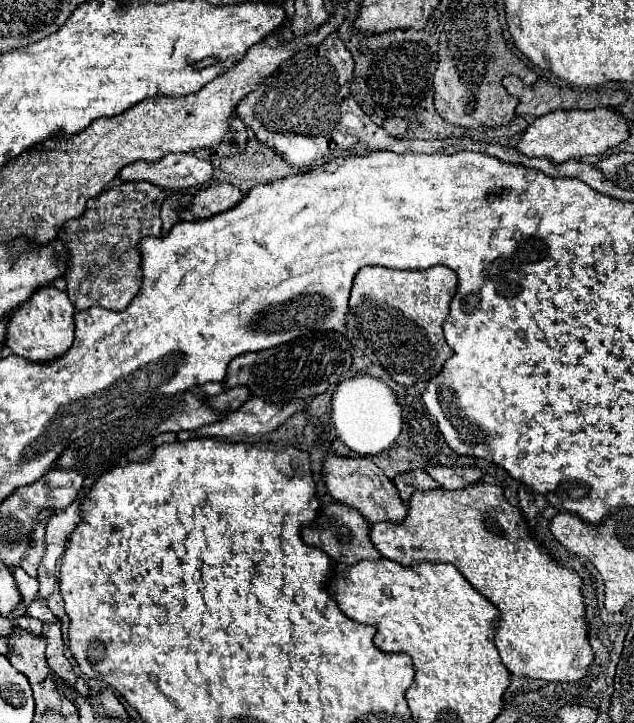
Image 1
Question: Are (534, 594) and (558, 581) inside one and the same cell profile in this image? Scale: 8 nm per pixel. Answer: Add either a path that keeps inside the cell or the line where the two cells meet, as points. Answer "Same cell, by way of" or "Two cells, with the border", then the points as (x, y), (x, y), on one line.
Same cell, by way of (544, 581)

